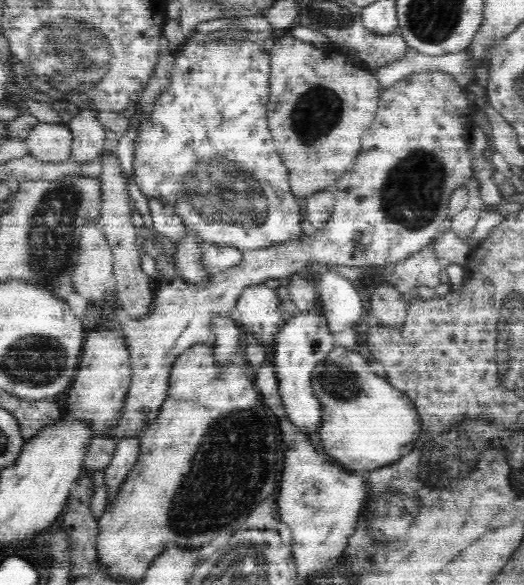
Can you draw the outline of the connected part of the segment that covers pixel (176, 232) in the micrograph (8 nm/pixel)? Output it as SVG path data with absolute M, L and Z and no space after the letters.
M147 199L150 206L150 217L152 217L152 227L159 234L162 234L170 240L184 241L188 234L187 227L182 223L182 218L174 213L170 206L158 199Z

